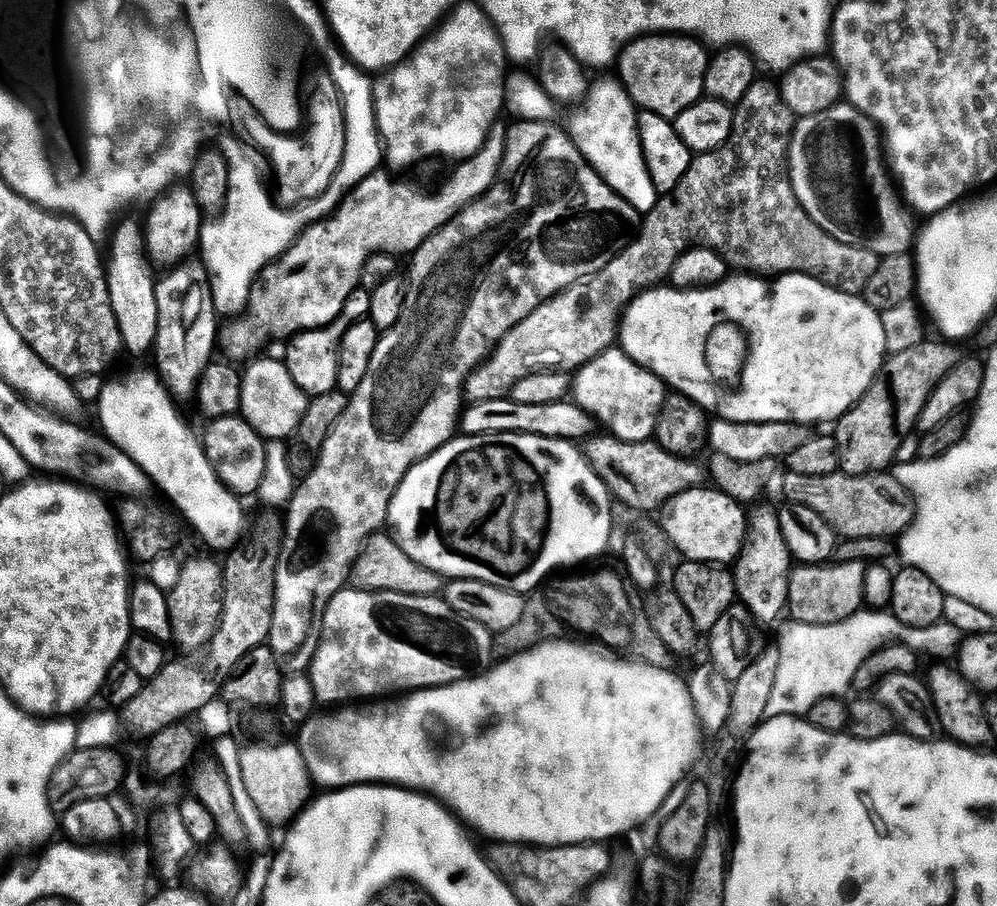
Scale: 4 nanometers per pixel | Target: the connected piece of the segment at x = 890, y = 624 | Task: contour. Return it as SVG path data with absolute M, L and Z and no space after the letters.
M861 610L848 620L830 626L791 623L781 630L778 641L778 678L774 682L774 695L770 697L768 707L767 719L770 720L783 716L804 718L810 710L814 710L814 706L818 706L818 702L822 702L822 698L843 697L844 691L853 687L858 668L897 637L917 654L941 656L939 659L944 662L952 662L955 656L957 659L966 643L966 636L949 622L925 628L905 628L888 610Z

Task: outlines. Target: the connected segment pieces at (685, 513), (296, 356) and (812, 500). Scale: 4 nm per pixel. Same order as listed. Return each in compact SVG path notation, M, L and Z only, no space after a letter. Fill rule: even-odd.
M691 488L688 492L676 496L672 503L667 505L667 512L668 521L663 522L662 528L673 540L685 561L728 566L739 560L749 537L750 520L746 515L745 505L727 496L720 488Z
M358 290L346 302L342 314L334 322L324 328L315 328L309 332L301 332L299 336L291 337L287 341L288 358L286 365L297 386L308 398L330 396L337 391L338 358L340 357L340 343L346 338L346 332L360 320L368 316L372 293L368 290ZM365 291L365 292L364 292Z
M788 470L783 476L785 501L806 506L806 510L814 510L814 514L822 514L837 537L843 539L844 536L848 540L880 540L883 536L899 538L917 518L918 509L912 493L907 492L892 474L848 476L837 471L815 477Z

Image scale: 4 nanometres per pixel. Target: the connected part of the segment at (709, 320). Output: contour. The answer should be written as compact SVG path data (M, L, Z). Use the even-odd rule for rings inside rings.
M736 274L713 288L694 288L685 290L671 286L657 286L640 293L639 296L622 313L618 329L618 344L625 354L646 370L653 372L664 381L669 389L679 395L688 396L699 408L709 414L715 414L721 420L746 422L747 424L828 424L844 416L870 390L870 386L884 369L884 362L889 355L886 344L886 333L883 330L881 313L872 309L863 295L851 296L834 290L809 276L775 277L774 282L755 274Z

